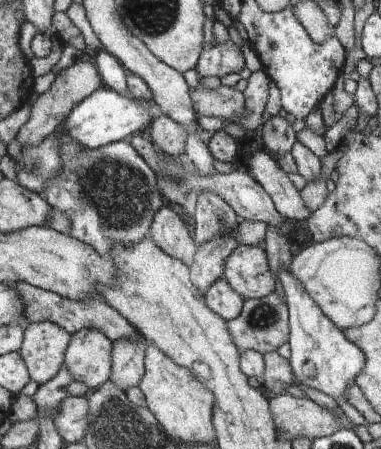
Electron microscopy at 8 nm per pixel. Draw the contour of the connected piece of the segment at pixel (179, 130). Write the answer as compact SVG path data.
M166 114L157 117L150 126L151 142L169 157L179 158L186 152L188 130Z

